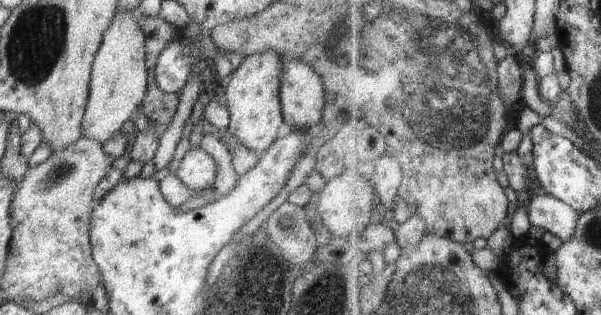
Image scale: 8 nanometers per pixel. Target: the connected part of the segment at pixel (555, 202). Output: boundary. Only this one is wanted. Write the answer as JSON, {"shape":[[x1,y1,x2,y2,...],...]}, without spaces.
{"shape":[[548,193,534,194,523,207,529,211,533,225,543,227,547,232,563,239,564,242,574,237,582,214,573,205]]}

